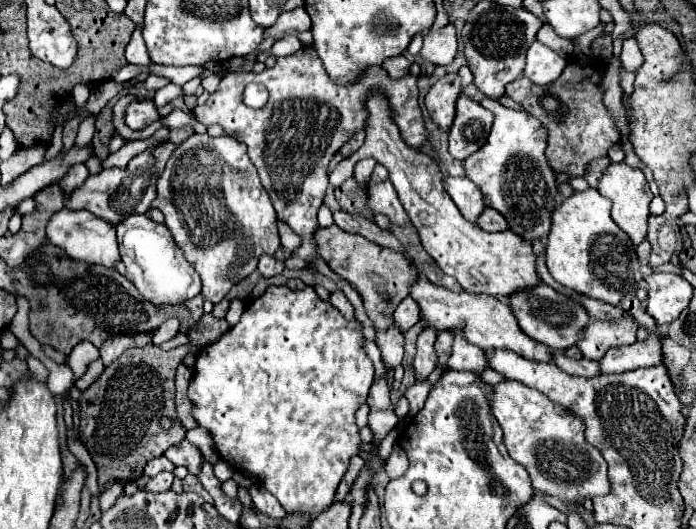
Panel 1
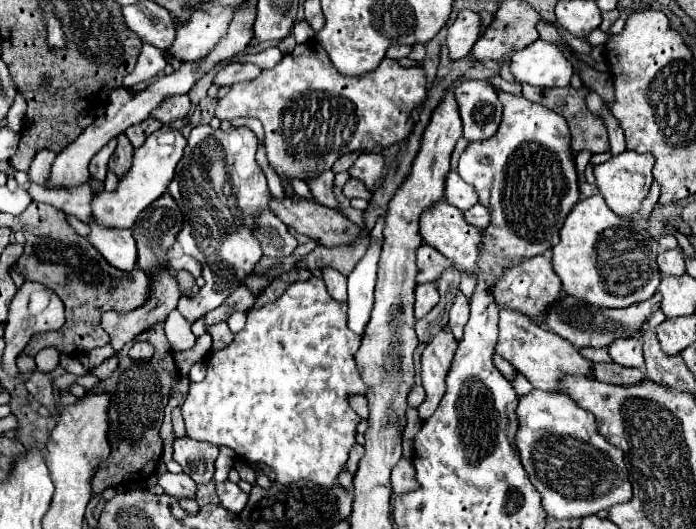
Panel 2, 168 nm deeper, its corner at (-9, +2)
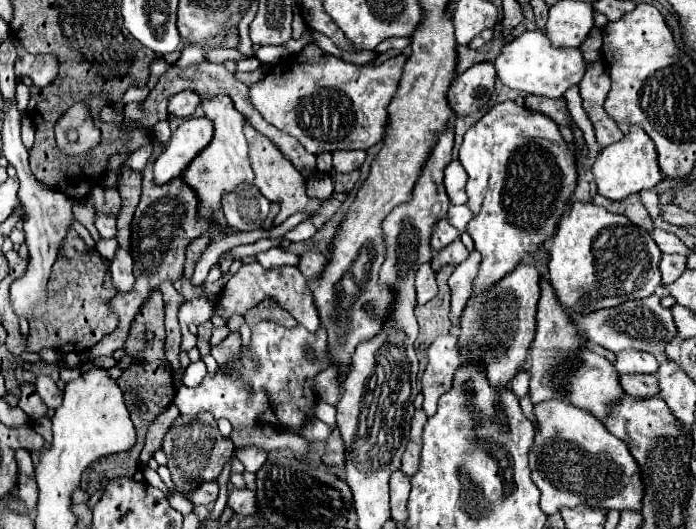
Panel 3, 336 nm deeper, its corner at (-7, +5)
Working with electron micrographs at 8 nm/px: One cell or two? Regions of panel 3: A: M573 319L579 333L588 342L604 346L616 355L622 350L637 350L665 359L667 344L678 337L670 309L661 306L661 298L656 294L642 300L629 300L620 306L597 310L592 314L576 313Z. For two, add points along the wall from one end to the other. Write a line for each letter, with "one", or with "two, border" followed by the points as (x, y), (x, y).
A: one

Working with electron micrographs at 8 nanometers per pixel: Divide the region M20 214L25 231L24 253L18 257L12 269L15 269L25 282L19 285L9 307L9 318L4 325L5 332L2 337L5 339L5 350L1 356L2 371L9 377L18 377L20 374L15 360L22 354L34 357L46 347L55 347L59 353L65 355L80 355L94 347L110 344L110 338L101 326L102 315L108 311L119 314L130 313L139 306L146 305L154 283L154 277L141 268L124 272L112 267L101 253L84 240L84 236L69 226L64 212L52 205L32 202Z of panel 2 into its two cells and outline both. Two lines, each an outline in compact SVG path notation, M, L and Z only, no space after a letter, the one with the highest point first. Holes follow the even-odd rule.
M32 202L21 214L23 221L23 230L25 235L24 253L18 257L18 260L12 265L25 281L38 282L46 285L48 289L55 292L59 299L63 301L65 311L65 323L58 331L49 331L45 333L36 333L31 337L22 354L34 357L37 352L46 347L55 347L59 353L65 355L80 355L83 352L110 344L110 338L103 326L101 326L102 315L108 311L119 314L130 313L139 306L147 304L148 297L151 294L151 286L154 283L154 277L137 268L131 272L124 272L112 267L112 265L98 253L91 244L84 240L84 236L79 235L69 226L64 212L48 205L46 203Z
M38 282L21 283L9 307L9 318L4 325L5 332L2 338L5 339L5 350L1 356L2 371L9 377L18 377L20 373L15 360L17 356L22 355L31 337L34 337L36 333L58 331L64 325L65 320L63 301L55 292Z

